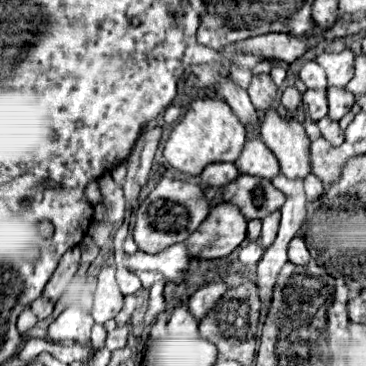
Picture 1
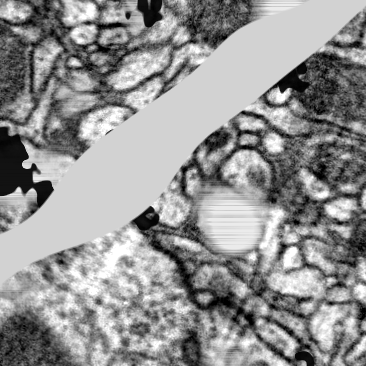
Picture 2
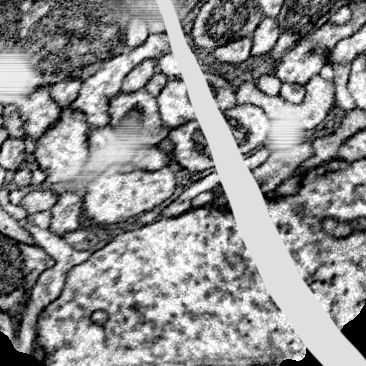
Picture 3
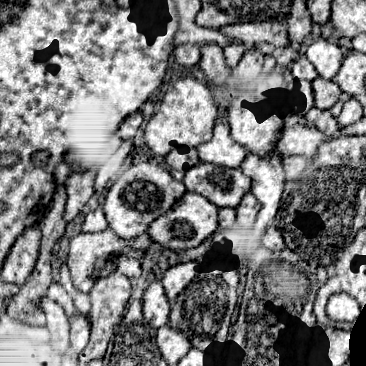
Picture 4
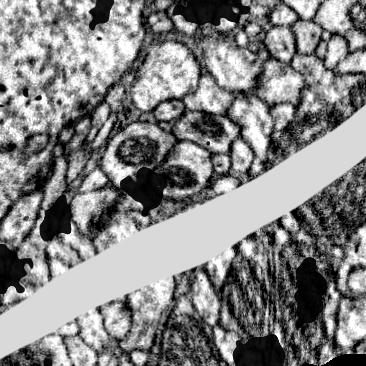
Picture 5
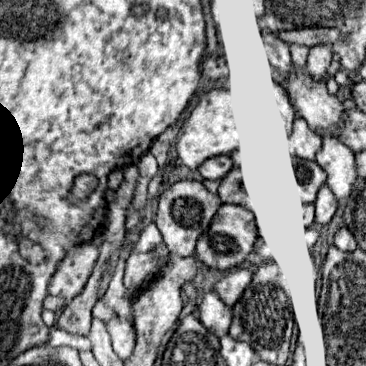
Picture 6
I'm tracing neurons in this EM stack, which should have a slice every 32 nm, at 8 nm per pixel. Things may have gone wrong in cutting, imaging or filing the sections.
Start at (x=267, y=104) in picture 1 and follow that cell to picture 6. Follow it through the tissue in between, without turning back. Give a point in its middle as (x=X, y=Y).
(x=318, y=61)

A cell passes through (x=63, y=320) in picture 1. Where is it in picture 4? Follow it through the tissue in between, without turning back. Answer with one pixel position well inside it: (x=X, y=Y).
(x=56, y=322)

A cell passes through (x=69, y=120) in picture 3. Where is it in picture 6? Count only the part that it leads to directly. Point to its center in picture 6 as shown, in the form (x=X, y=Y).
(x=311, y=99)

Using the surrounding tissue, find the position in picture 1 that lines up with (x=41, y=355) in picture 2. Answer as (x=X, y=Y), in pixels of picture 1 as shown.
(x=7, y=41)

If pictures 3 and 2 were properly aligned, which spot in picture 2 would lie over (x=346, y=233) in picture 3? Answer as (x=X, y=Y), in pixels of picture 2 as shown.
(x=192, y=364)

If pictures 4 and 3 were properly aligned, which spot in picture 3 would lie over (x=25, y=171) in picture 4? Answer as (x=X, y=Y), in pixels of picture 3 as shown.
(x=324, y=207)

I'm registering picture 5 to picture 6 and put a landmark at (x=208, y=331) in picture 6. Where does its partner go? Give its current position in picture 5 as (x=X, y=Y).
(x=201, y=317)

